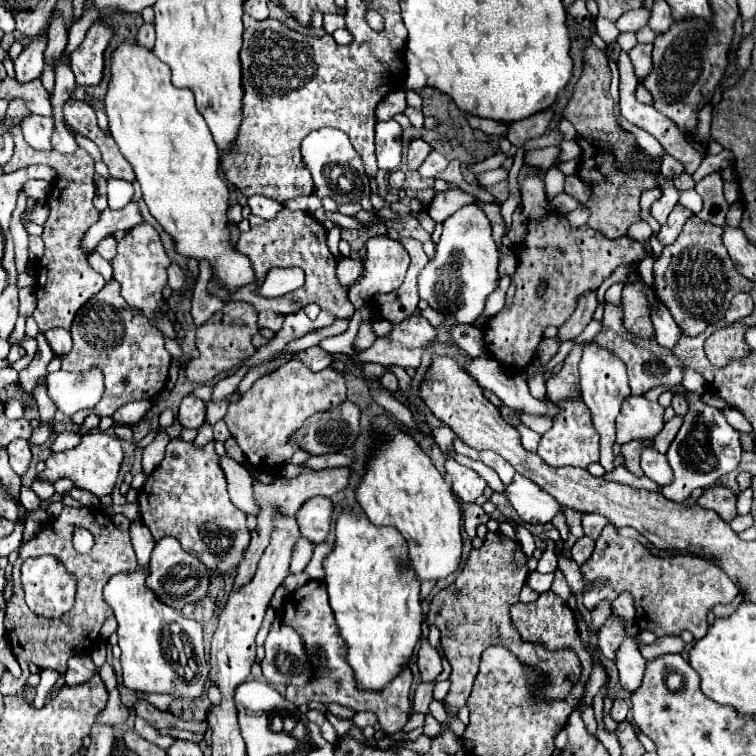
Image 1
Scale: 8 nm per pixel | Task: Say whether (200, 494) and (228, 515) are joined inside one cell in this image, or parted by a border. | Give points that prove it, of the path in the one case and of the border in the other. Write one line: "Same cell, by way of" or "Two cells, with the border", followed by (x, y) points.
Same cell, by way of (211, 509)

